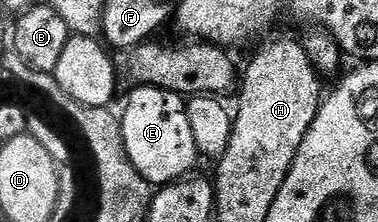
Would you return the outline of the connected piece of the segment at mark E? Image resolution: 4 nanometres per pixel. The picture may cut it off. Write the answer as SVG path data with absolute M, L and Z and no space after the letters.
M135 87L121 110L121 133L125 153L141 177L152 185L178 183L190 176L201 156L193 137L193 125L189 125L187 99L177 93L169 93L156 87Z

